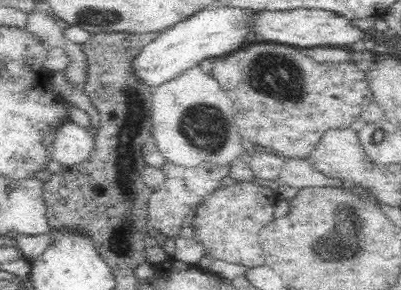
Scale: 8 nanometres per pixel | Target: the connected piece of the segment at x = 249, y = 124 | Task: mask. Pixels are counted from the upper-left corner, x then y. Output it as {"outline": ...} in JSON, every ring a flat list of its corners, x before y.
{"outline":[[250,41,239,50,230,51,219,59,213,59,211,75,217,78,223,90,233,101,233,121,243,138,253,141,258,148,274,150,281,157,307,157,319,135,331,127,349,127,360,117,359,113,372,103,372,92,363,81,363,71,350,60,343,63,317,65,311,57,299,49,281,43]]}

